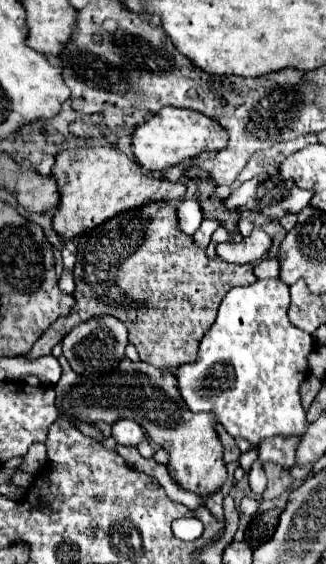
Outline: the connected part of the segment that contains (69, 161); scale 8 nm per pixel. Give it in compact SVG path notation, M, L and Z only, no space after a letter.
M115 146L63 150L55 156L51 176L59 186L59 206L53 216L53 228L63 242L69 242L75 236L85 234L87 230L97 228L99 224L111 220L111 216L119 216L121 212L129 212L157 200L179 200L185 194L183 184L147 176L135 160L119 152Z

